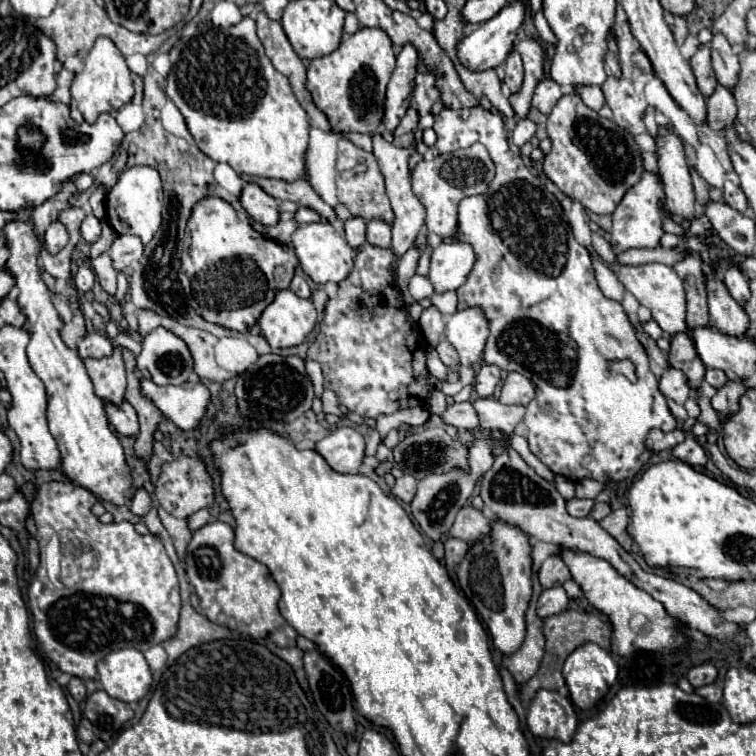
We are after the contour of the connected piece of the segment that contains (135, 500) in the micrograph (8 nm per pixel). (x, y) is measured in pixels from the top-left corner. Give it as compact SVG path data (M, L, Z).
M142 487L136 489L136 495L130 501L130 511L140 517L144 517L150 511L150 495Z

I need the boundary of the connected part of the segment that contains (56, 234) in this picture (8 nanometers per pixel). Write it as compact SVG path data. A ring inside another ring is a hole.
M60 221L50 223L46 231L46 247L50 253L58 253L68 243L68 231Z

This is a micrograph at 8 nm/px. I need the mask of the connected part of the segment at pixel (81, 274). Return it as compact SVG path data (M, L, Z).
M80 265L78 271L76 271L76 275L74 275L74 283L76 283L76 289L80 293L88 293L94 287L94 283L96 283L96 275L94 275L92 267Z

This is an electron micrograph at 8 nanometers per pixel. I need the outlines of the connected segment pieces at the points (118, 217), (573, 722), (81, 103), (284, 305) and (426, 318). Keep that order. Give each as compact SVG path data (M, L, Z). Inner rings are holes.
M130 167L120 173L118 183L106 197L106 221L116 233L134 233L148 243L162 225L162 183L158 171L152 167Z
M540 689L530 701L526 723L536 737L558 739L564 743L572 741L578 727L578 719L570 699L546 689Z
M98 37L84 61L82 73L78 73L72 83L72 99L76 101L78 111L84 115L84 121L92 125L98 119L98 115L118 111L132 97L134 97L134 85L122 53L108 37Z
M278 291L274 301L264 309L258 325L272 349L284 349L304 343L316 325L316 309L310 299L298 297L294 291Z
M436 307L422 311L418 327L430 347L436 347L438 341L444 337L444 317L440 315L440 311Z

